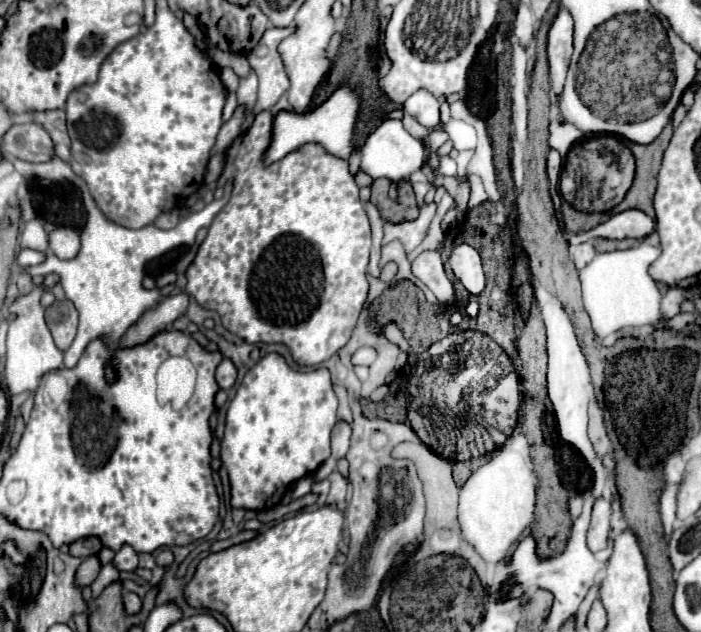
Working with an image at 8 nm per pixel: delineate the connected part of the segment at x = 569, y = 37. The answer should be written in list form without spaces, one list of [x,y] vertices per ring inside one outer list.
[[[561,7],[553,27],[549,31],[547,55],[549,55],[549,75],[551,75],[551,95],[557,97],[563,91],[567,67],[573,53],[573,19]]]

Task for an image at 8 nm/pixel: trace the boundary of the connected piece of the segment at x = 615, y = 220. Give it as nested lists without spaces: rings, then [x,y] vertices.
[[[629,209],[617,215],[611,215],[605,223],[587,231],[587,237],[603,237],[603,239],[625,239],[635,237],[643,239],[655,229],[655,221],[639,209]]]

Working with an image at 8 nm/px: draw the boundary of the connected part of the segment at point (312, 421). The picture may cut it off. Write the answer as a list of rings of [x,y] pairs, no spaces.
[[[279,353],[265,355],[255,367],[245,373],[227,409],[225,435],[221,439],[221,461],[231,481],[231,505],[253,511],[277,507],[291,483],[311,475],[329,457],[329,439],[335,423],[337,397],[333,393],[327,369],[301,373],[293,371]]]

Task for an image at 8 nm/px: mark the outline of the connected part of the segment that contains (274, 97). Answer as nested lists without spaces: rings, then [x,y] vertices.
[[[271,27],[263,33],[257,47],[247,55],[251,69],[259,77],[259,99],[253,109],[253,115],[271,109],[279,101],[279,97],[289,89],[289,79],[285,75],[285,67],[277,53],[277,47],[291,33],[293,29]]]

